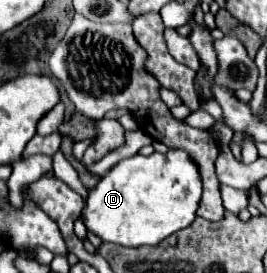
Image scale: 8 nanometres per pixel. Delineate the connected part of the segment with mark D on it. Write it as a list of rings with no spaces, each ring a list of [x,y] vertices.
[[[168,151],[166,155],[152,153],[150,157],[134,155],[118,161],[98,185],[88,191],[82,221],[86,229],[104,243],[122,247],[158,245],[194,221],[200,193],[202,183],[198,169],[184,151]]]

